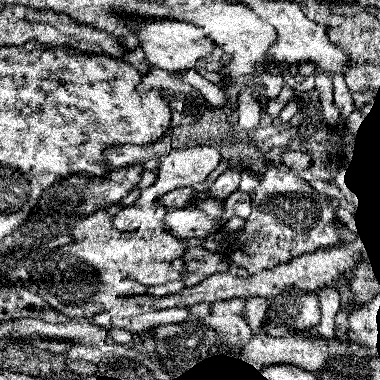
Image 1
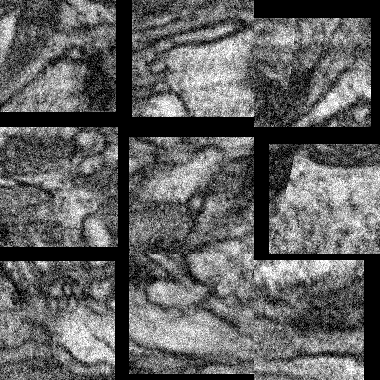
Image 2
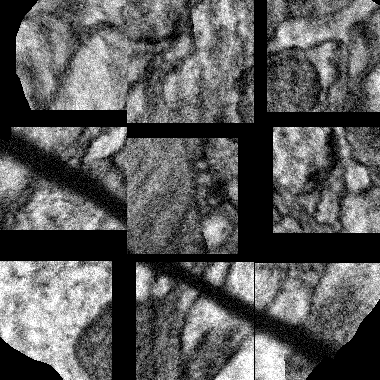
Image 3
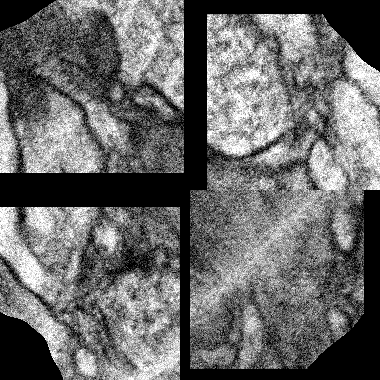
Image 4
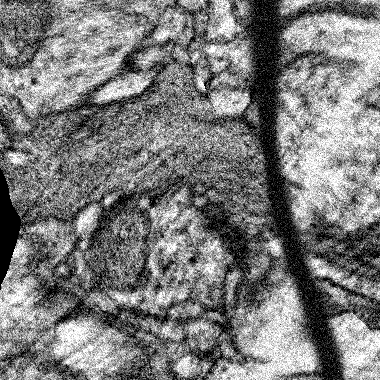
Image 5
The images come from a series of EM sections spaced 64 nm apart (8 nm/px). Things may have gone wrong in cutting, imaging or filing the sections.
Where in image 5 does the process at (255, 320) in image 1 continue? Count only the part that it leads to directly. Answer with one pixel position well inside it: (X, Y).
(194, 368)

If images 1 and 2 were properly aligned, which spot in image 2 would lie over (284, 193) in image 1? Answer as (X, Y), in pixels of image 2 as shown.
(36, 169)

